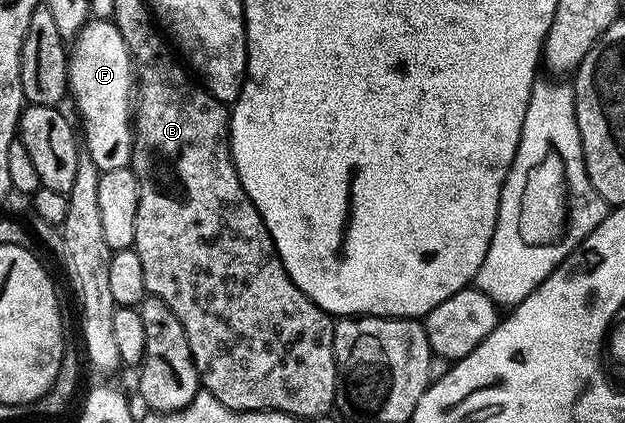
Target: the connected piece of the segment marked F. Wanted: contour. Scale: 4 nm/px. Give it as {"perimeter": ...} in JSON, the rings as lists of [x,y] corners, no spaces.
{"perimeter":[[[90,18],[84,29],[76,39],[72,40],[68,48],[69,56],[69,90],[77,102],[77,111],[81,114],[81,123],[85,126],[83,131],[83,147],[95,161],[101,171],[123,169],[130,166],[133,157],[133,125],[131,122],[131,92],[135,87],[135,72],[133,58],[129,56],[127,45],[119,33],[119,29],[108,19]]]}

